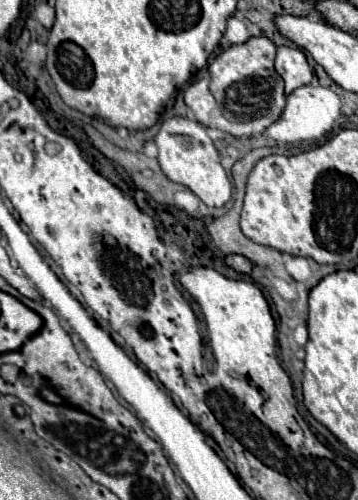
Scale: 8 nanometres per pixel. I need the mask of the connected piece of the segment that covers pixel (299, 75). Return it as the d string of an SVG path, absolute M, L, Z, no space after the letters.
M279 47L277 49L275 71L285 81L285 95L293 93L297 87L307 85L313 79L313 69L309 67L305 53L295 47Z

